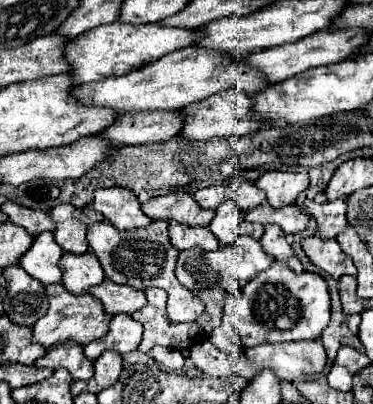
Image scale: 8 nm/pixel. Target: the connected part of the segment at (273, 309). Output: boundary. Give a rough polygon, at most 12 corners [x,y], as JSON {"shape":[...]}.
{"shape":[[275,262],[247,282],[241,344],[317,340],[329,324],[321,274]]}

